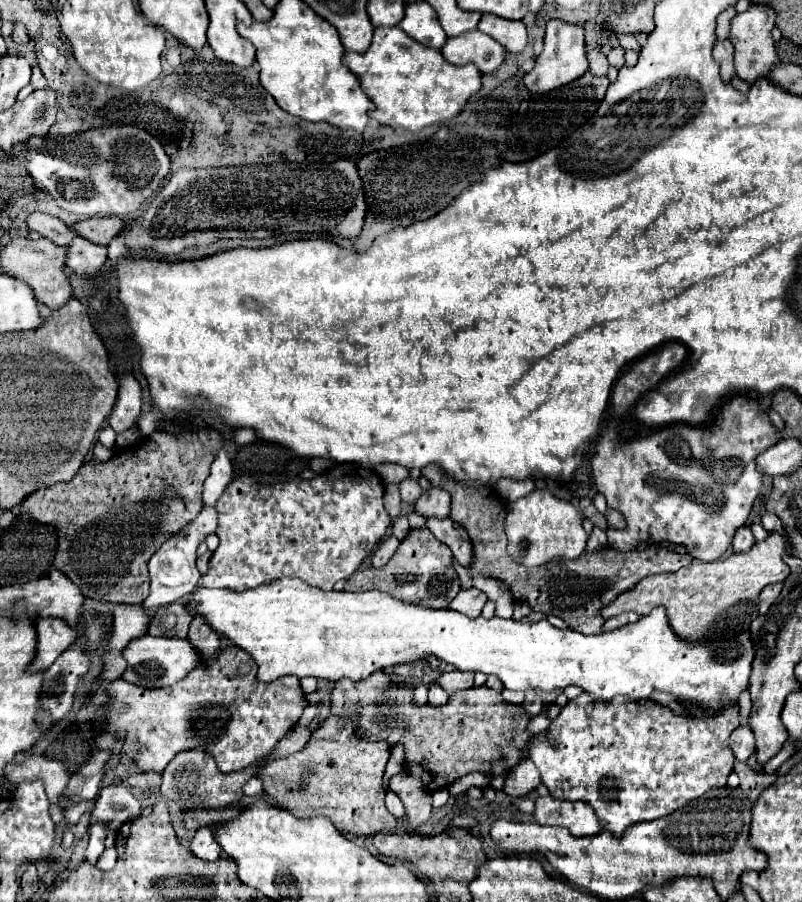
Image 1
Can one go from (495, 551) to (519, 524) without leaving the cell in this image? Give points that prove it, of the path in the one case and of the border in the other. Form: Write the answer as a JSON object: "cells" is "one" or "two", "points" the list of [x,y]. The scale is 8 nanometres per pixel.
{"cells":"two","points":[[507,503],[508,514],[504,523],[508,540],[507,552],[518,565],[533,569],[534,567],[544,566],[553,560],[574,560],[584,553]]}

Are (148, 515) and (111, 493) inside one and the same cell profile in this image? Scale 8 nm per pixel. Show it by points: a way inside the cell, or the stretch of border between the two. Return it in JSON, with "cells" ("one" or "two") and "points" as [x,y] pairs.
{"cells":"one","points":[[123,504],[118,496]]}

